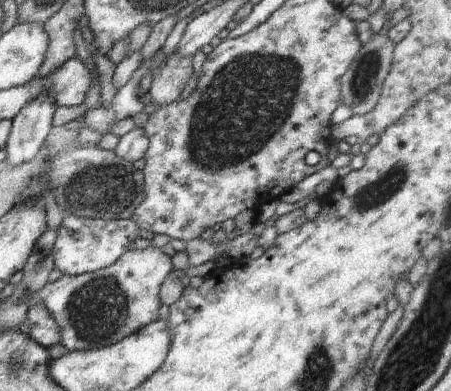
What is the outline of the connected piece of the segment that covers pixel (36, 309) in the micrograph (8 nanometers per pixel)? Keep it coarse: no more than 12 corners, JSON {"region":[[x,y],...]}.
{"region":[[44,305],[28,309],[29,337],[47,349],[61,342]]}

